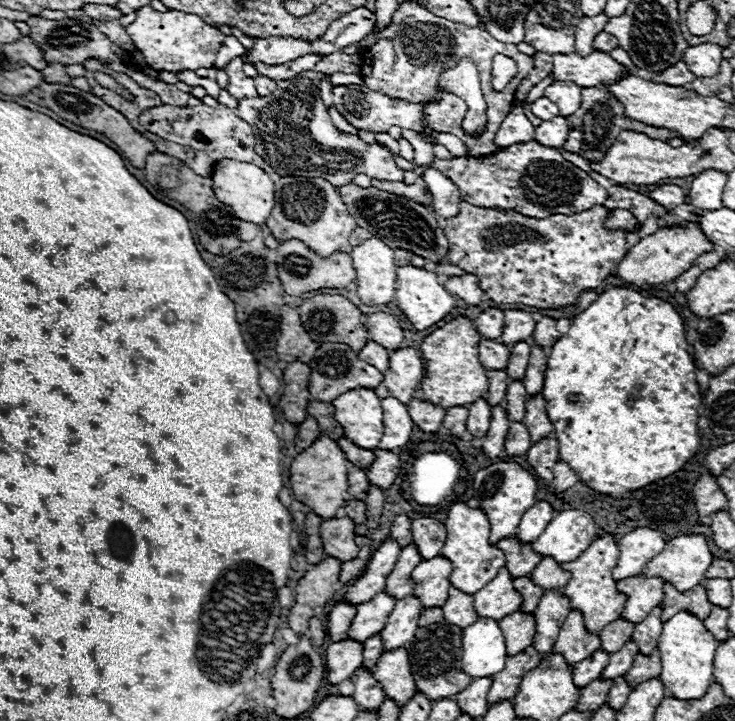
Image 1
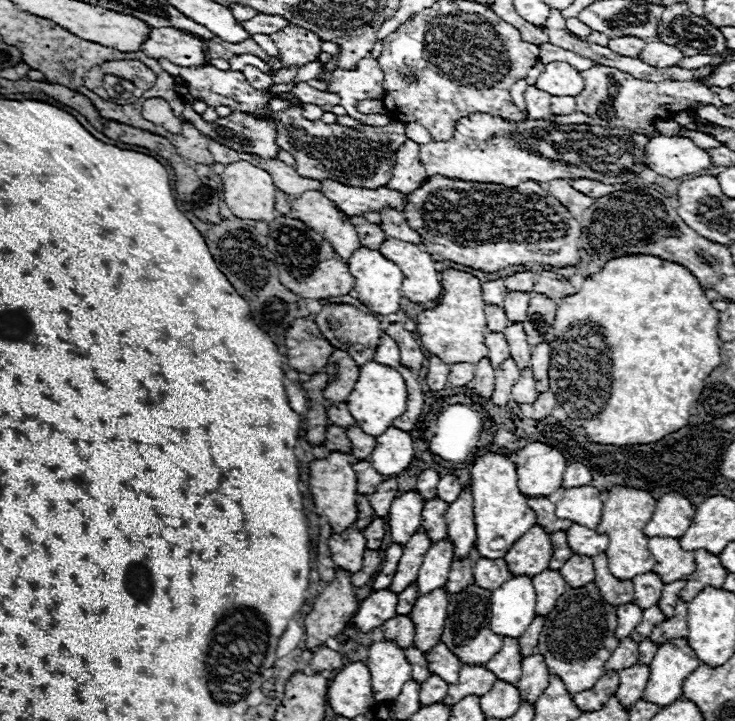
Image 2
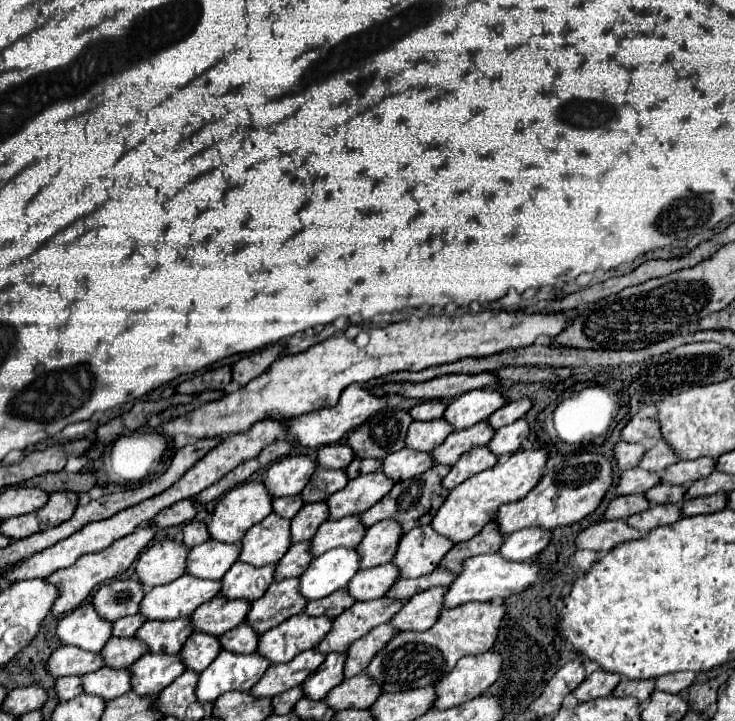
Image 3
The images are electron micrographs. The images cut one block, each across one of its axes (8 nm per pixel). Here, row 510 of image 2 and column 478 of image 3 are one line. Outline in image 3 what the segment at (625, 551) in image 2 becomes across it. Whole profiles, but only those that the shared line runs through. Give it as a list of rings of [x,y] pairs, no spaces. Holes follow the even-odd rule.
[[[466,602],[456,608],[446,608],[442,610],[440,620],[430,630],[396,634],[394,640],[390,640],[386,648],[374,656],[374,660],[366,668],[366,674],[382,684],[384,692],[430,686],[436,680],[444,678],[444,674],[448,674],[462,656],[488,652],[498,638],[504,614],[504,604],[498,602]]]

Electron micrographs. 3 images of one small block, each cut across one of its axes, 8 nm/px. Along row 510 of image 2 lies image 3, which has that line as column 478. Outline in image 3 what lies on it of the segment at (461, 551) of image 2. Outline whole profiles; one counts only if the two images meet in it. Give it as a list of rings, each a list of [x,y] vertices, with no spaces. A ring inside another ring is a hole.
[[[478,446],[478,448],[470,450],[468,454],[464,454],[464,456],[452,466],[450,474],[444,478],[444,488],[452,490],[452,488],[456,488],[458,484],[462,484],[466,478],[470,478],[470,476],[474,476],[474,474],[478,474],[478,472],[482,472],[482,470],[492,468],[496,462],[498,462],[498,458],[496,458],[492,452],[488,452],[486,446],[482,446],[482,448]]]

